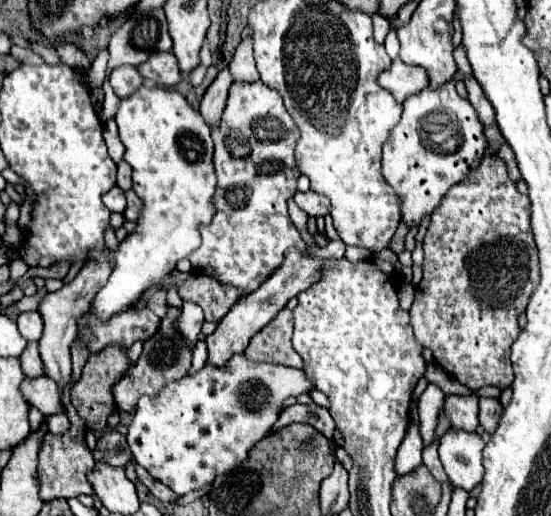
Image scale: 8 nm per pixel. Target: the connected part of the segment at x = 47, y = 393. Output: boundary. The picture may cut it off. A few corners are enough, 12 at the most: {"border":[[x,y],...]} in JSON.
{"border":[[25,378],[25,400],[45,416],[63,412],[55,380]]}

